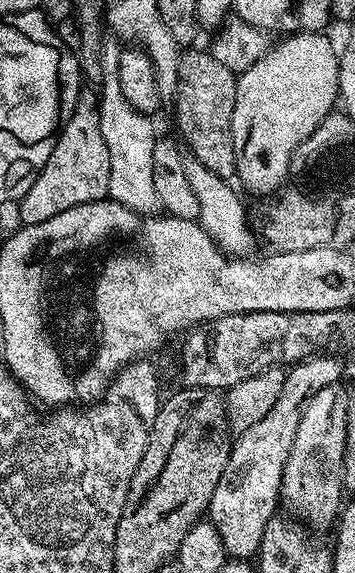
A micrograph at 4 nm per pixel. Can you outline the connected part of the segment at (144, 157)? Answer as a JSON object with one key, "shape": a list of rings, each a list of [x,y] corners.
{"shape":[[[103,44],[102,68],[107,74],[103,76],[98,97],[100,128],[104,133],[104,140],[108,145],[111,159],[111,183],[109,200],[119,201],[124,207],[137,209],[143,214],[155,212],[154,204],[158,201],[158,189],[154,186],[154,149],[156,153],[156,137],[154,141],[154,120],[148,113],[134,109],[118,82],[119,46]]]}

